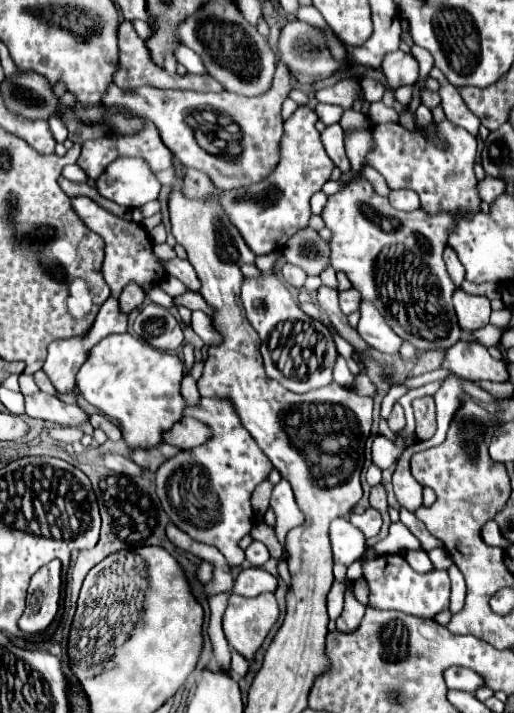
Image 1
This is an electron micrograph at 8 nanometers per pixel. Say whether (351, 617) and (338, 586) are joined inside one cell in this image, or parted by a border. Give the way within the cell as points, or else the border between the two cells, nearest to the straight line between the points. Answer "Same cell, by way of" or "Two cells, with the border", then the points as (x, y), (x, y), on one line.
Two cells, with the border (336, 620), (341, 616), (341, 613), (344, 609), (344, 596), (346, 593), (348, 581)

